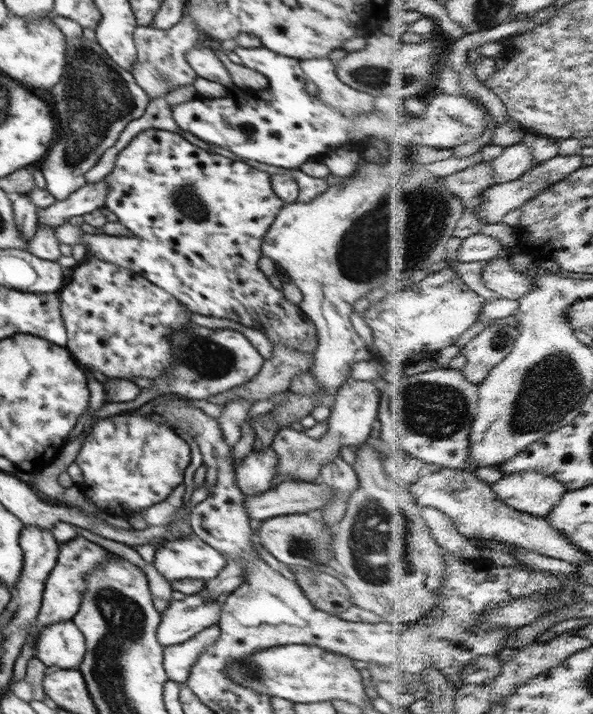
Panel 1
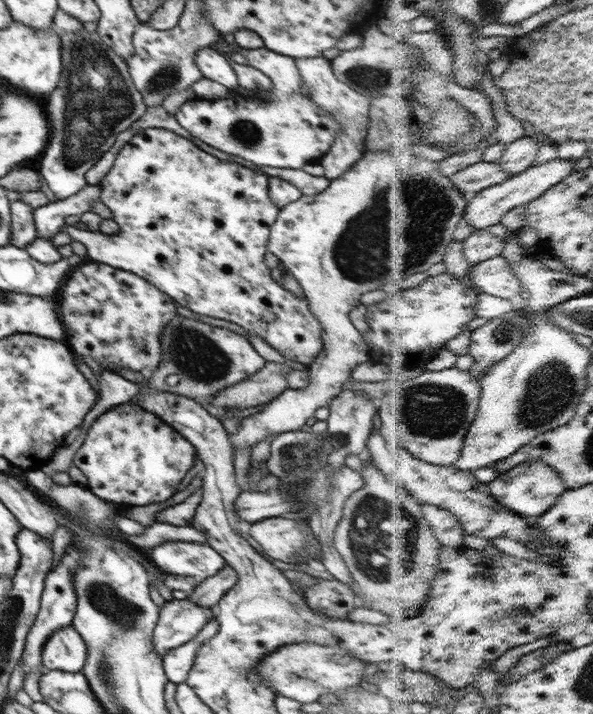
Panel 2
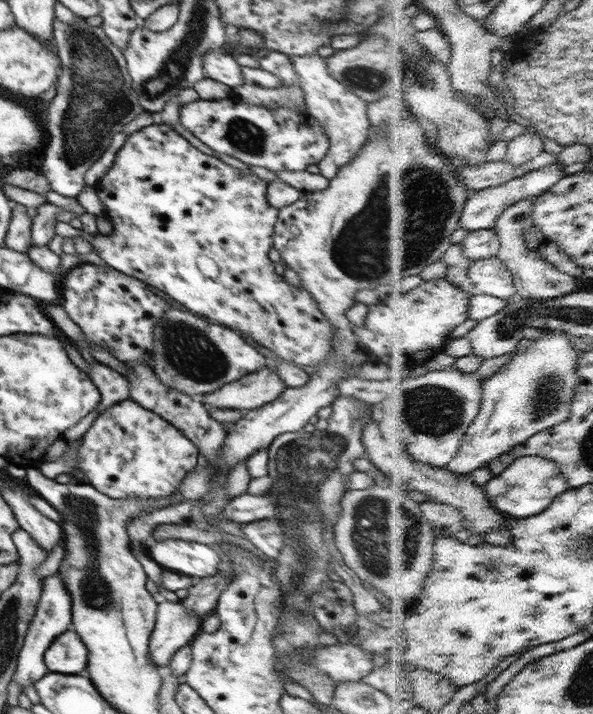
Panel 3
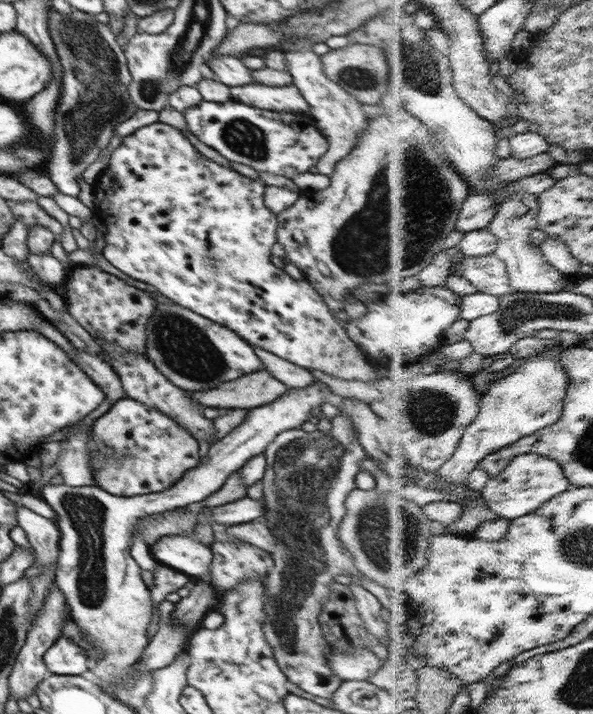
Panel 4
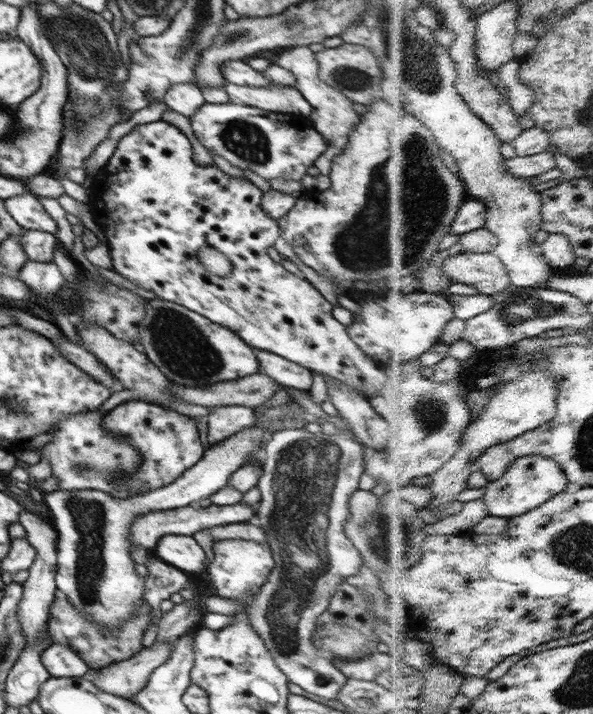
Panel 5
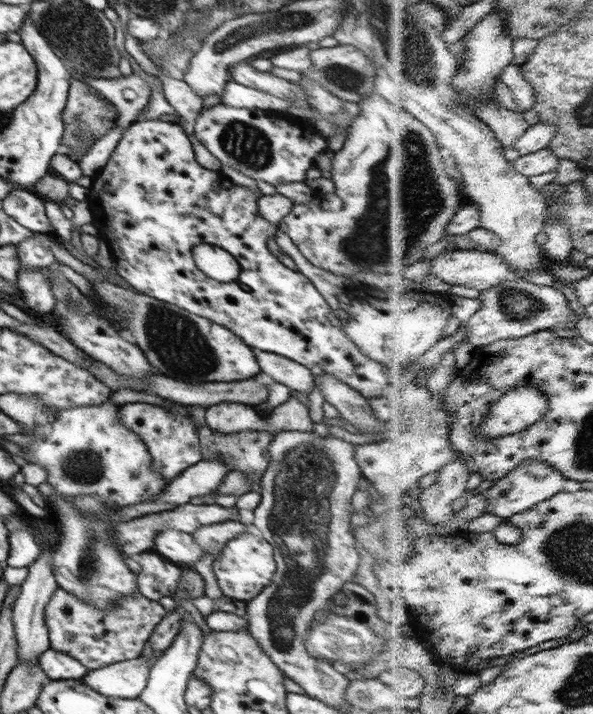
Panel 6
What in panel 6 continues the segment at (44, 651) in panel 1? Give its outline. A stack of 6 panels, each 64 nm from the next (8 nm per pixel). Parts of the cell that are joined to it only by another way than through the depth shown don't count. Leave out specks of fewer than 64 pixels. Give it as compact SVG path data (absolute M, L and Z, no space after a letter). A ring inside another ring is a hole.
M49 648L40 655L39 667L54 681L76 680L86 676L89 669L72 655Z

